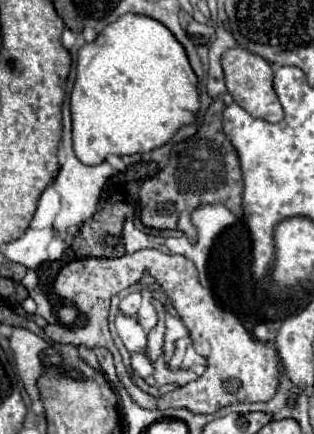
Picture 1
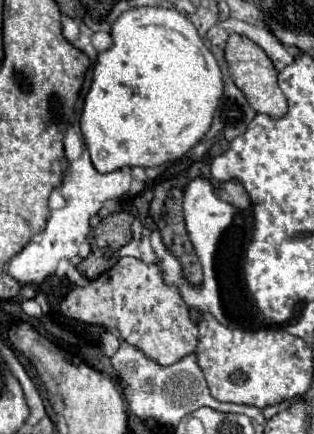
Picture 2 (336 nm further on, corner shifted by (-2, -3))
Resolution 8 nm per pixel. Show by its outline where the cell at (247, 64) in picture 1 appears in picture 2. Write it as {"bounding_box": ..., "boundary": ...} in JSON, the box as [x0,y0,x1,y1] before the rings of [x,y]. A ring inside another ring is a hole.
{"bounding_box":[226,35,288,119],"boundary":[[[230,35],[228,43],[226,43],[226,61],[228,61],[228,67],[230,67],[232,81],[246,95],[250,107],[256,113],[266,113],[274,119],[280,119],[282,115],[286,115],[286,109],[288,109],[286,107],[286,97],[284,97],[284,93],[280,91],[280,87],[276,83],[278,71],[274,69],[270,57],[256,43],[252,43],[244,35]]]}

